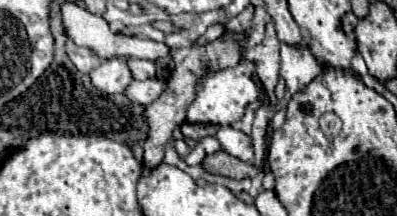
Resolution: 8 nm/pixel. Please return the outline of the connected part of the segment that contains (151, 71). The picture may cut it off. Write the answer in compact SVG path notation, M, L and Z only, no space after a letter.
M130 57L126 63L128 63L128 67L130 67L134 79L154 79L154 77L156 77L154 61L146 61L146 59L134 59L134 57Z

